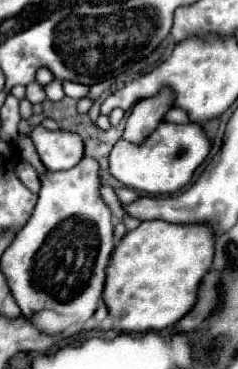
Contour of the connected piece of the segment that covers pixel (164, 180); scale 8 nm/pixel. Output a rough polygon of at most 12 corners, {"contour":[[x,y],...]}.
{"contour":[[199,123],[119,139],[109,171],[125,187],[181,191],[211,139]]}

